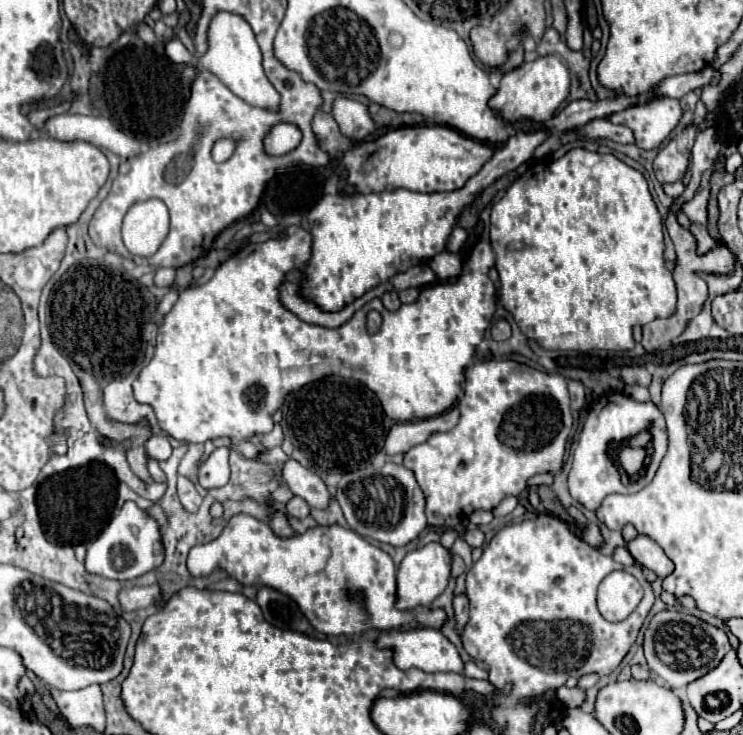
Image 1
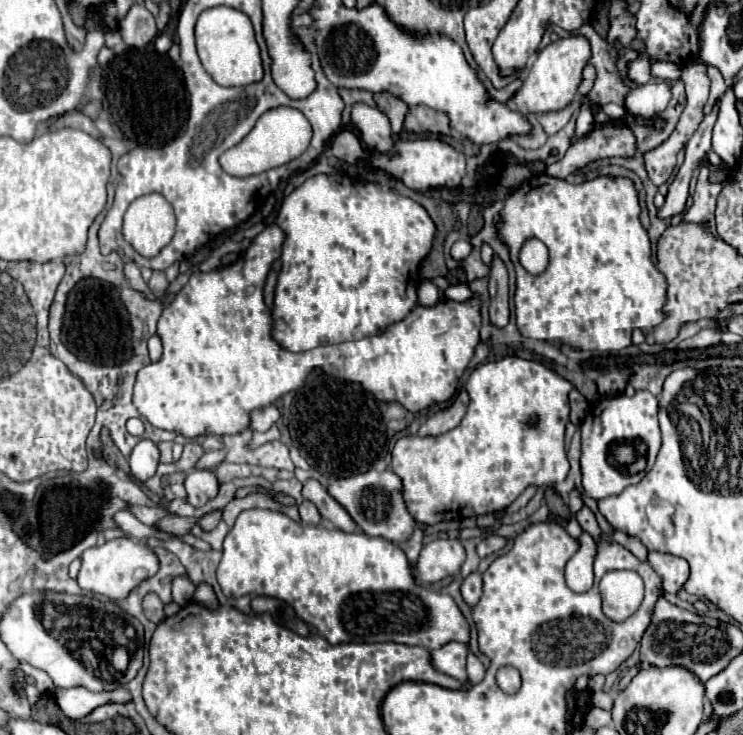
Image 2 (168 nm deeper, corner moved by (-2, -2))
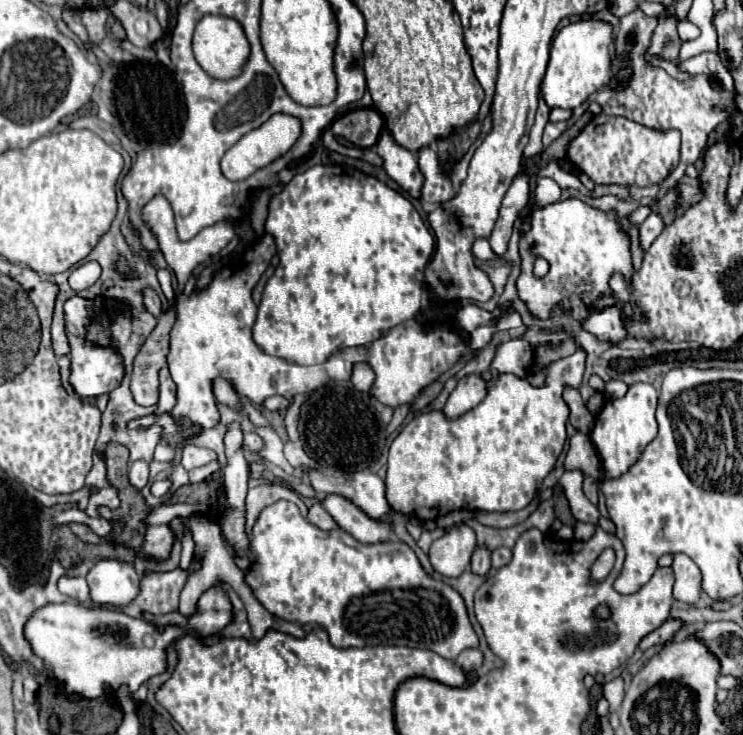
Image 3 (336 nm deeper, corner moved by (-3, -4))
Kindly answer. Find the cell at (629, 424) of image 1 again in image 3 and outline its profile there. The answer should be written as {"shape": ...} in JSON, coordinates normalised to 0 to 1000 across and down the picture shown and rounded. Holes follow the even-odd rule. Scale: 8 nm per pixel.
{"shape":[[[852,522],[838,541],[820,544],[812,558],[801,569],[801,580],[795,585],[795,599],[809,620],[812,650],[828,653],[836,645],[847,642],[847,637],[860,626],[865,610],[884,593],[884,571],[882,571],[884,533],[876,522]]]}

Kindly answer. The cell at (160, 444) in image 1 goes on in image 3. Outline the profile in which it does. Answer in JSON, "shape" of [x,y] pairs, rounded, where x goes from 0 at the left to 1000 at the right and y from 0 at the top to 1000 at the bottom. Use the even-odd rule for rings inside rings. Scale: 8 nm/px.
{"shape":[[[184,626],[184,629],[176,631],[174,656],[187,667],[201,656],[201,631],[195,626]]]}

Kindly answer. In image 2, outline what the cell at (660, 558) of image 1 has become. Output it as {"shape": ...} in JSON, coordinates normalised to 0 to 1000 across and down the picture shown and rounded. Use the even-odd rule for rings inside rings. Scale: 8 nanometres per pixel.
{"shape":[[[875,751],[872,756],[875,770],[888,781],[894,789],[894,803],[902,808],[910,808],[913,803],[921,800],[926,784],[929,784],[929,770],[921,759],[904,756],[904,754],[891,754],[891,751]]]}

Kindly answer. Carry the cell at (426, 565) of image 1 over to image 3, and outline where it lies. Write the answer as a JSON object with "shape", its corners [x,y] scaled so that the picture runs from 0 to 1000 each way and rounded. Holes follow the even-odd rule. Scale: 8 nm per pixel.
{"shape":[[[618,716],[596,727],[580,740],[577,762],[585,778],[610,786],[620,784],[631,770],[634,754],[639,748],[639,724],[631,716]]]}

